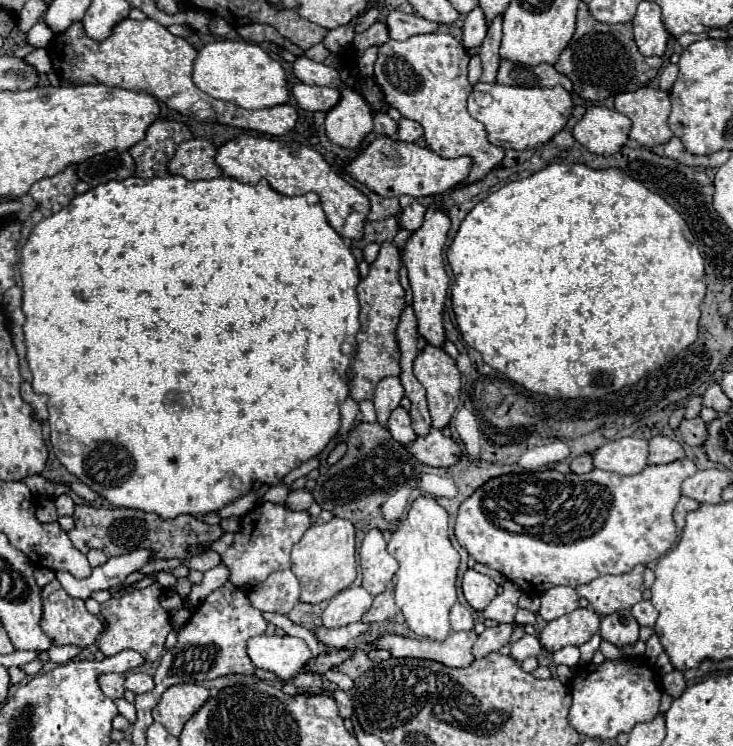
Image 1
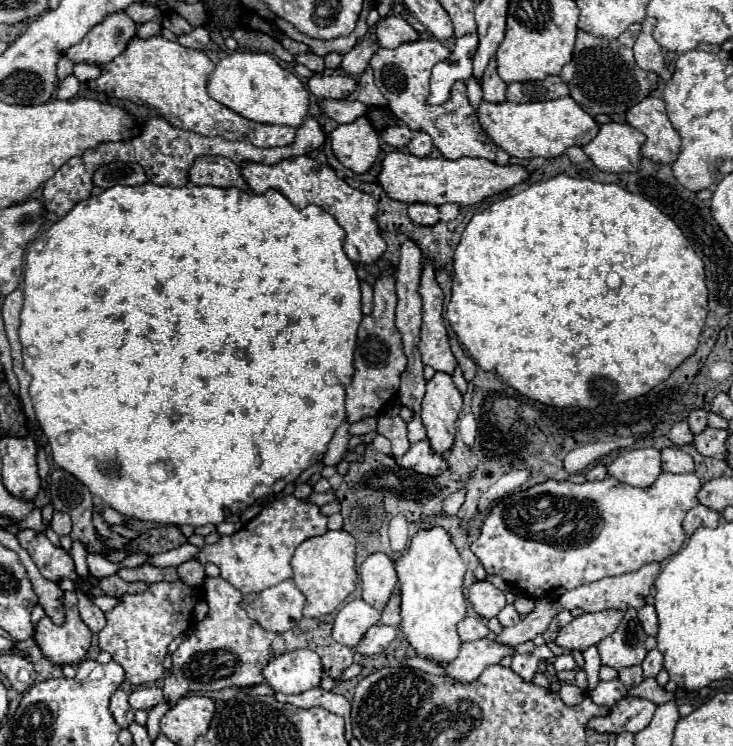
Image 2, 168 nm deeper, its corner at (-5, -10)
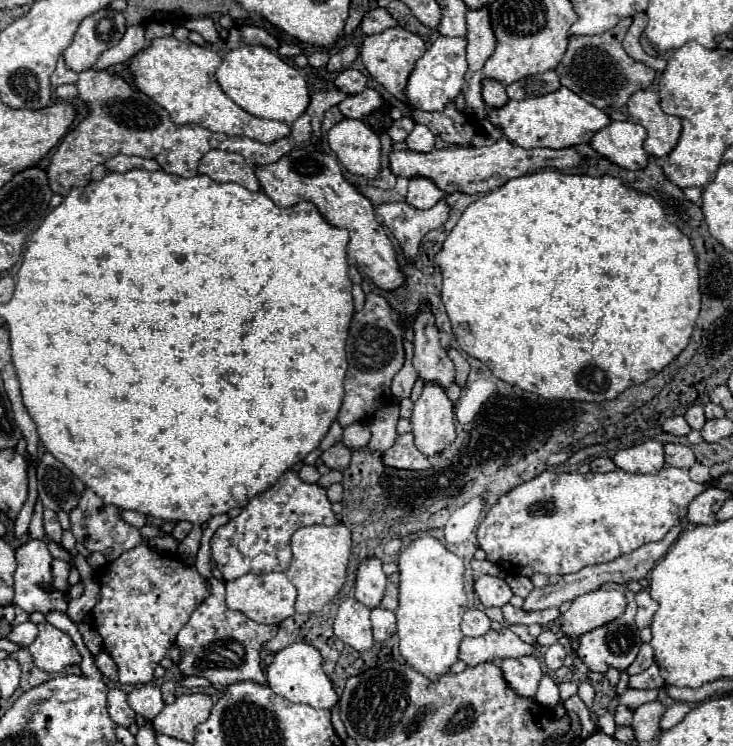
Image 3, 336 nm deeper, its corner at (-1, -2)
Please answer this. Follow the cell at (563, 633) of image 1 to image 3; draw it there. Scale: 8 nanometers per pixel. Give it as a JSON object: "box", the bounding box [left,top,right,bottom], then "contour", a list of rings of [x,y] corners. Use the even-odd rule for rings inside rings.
{"box":[560,590,626,636],"contour":[[[596,590],[578,596],[570,610],[560,616],[560,632],[564,636],[582,636],[604,626],[624,614],[626,598],[618,590]]]}

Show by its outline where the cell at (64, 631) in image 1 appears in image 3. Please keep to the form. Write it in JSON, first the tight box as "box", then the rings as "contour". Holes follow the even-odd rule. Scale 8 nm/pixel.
{"box":[30,622,80,672],"contour":[[[48,622],[38,624],[38,636],[30,644],[34,664],[46,672],[62,672],[72,664],[80,664],[80,654],[68,634]]]}

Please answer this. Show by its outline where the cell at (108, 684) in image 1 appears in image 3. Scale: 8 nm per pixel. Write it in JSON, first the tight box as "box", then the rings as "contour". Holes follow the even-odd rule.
{"box":[108,690,136,726],"contour":[[[110,690],[108,692],[108,714],[118,726],[130,726],[136,718],[134,710],[126,702],[126,692],[122,690]]]}

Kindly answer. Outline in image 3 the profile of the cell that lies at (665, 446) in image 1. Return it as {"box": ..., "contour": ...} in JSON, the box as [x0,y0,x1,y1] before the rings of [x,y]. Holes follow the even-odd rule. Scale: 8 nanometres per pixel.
{"box":[664,444,696,468],"contour":[[[666,444],[664,454],[666,454],[666,464],[668,466],[692,468],[696,464],[694,452],[690,450],[690,446],[684,446],[684,444]]]}

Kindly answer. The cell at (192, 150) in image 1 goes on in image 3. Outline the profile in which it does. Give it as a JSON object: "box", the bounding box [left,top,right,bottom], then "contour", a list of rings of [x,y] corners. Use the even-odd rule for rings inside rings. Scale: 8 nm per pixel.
{"box":[198,150,260,192],"contour":[[[210,150],[206,156],[202,156],[198,172],[210,176],[214,182],[236,182],[252,192],[260,190],[254,168],[246,162],[244,156],[236,152]]]}

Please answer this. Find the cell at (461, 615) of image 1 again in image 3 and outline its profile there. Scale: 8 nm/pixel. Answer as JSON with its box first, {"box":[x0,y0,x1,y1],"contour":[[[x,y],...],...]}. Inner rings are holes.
{"box":[462,610,490,636],"contour":[[[466,610],[462,616],[462,632],[464,636],[482,636],[490,630],[490,620],[482,610]]]}

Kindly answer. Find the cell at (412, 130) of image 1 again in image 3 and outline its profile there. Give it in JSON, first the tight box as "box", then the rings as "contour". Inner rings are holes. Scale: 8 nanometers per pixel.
{"box":[406,124,434,152],"contour":[[[416,124],[406,138],[406,144],[414,152],[430,152],[434,148],[434,134],[426,126]]]}

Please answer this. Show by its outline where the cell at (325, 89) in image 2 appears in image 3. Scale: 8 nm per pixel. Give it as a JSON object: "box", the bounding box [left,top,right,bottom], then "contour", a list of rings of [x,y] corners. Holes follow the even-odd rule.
{"box":[334,68,368,94],"contour":[[[344,68],[334,78],[334,86],[346,94],[358,94],[366,88],[366,84],[368,84],[366,76],[354,68]]]}

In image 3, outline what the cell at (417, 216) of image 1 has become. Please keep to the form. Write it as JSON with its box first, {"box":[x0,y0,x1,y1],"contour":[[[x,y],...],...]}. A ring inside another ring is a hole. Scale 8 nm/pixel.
{"box":[406,178,444,210],"contour":[[[412,178],[408,186],[406,202],[418,210],[432,208],[438,200],[444,198],[444,192],[438,190],[438,186],[428,178]]]}

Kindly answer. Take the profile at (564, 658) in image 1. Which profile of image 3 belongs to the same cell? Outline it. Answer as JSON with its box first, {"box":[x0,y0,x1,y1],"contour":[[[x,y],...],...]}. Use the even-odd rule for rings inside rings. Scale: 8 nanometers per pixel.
{"box":[544,642,566,670],"contour":[[[556,642],[556,644],[552,644],[550,648],[544,650],[544,660],[546,660],[546,666],[550,670],[558,670],[562,666],[564,658],[566,658],[566,650],[560,642]]]}

